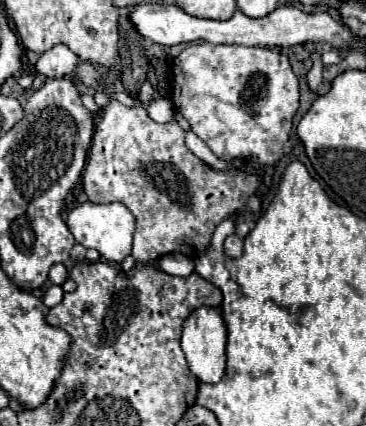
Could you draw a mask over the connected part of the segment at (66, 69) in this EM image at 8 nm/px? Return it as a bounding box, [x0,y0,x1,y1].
[35,45,79,79]

